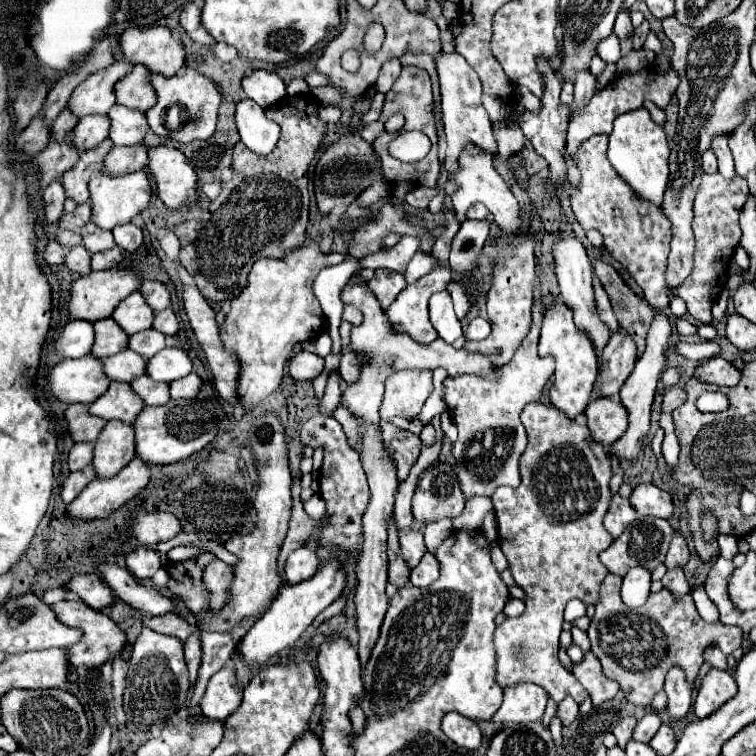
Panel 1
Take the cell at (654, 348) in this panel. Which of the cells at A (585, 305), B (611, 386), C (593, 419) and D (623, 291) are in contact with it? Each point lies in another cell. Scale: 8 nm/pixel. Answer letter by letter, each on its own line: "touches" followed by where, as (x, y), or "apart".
A: apart
B: touches (627, 377)
C: touches (627, 422)
D: touches (646, 336)

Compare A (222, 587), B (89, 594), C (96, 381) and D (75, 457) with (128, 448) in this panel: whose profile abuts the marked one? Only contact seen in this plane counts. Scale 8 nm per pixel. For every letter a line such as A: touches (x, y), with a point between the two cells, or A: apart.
A: apart
B: apart
C: apart
D: touches (92, 454)

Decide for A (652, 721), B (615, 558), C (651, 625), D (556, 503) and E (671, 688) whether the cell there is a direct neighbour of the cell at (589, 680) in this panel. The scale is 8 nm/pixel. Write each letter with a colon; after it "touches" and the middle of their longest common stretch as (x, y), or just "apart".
A: apart
B: apart
C: touches (603, 671)
D: touches (579, 682)
E: apart

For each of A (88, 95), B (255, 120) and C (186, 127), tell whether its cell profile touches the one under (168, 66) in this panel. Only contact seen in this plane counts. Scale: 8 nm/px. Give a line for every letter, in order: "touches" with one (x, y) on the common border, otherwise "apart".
A: touches (128, 62)
B: apart
C: touches (167, 75)

